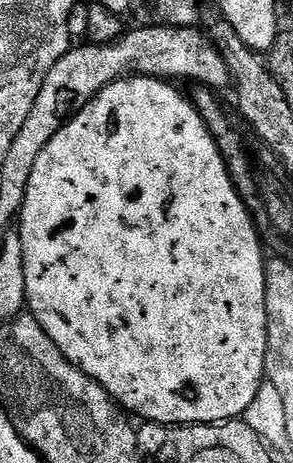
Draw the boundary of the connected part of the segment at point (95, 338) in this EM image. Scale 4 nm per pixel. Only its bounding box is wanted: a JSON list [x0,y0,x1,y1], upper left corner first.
[18,76,267,426]

